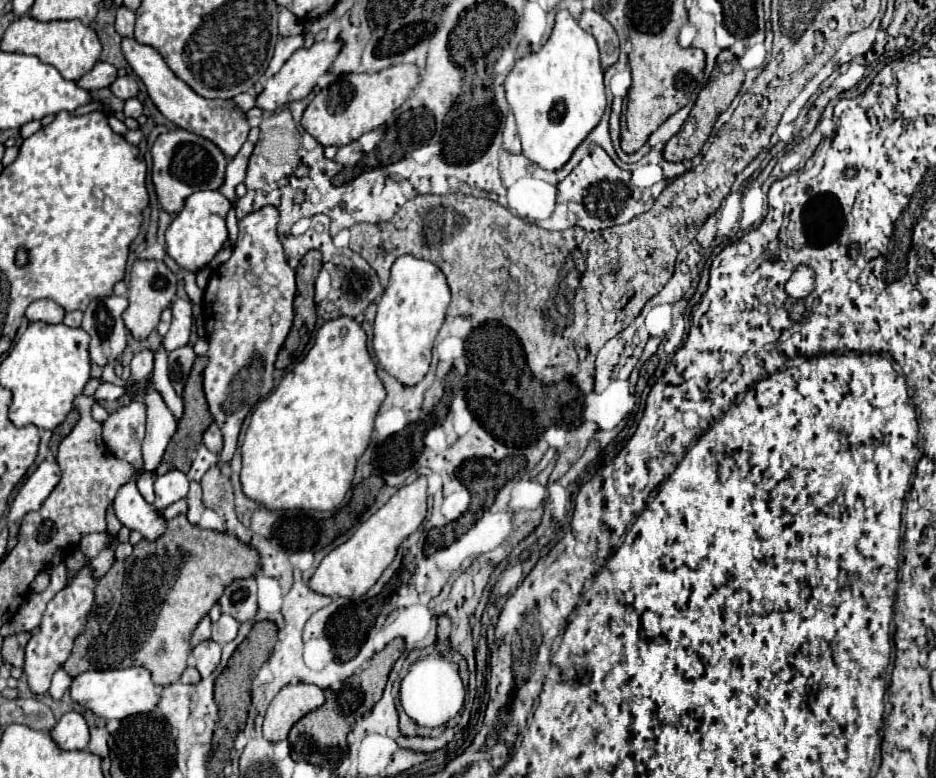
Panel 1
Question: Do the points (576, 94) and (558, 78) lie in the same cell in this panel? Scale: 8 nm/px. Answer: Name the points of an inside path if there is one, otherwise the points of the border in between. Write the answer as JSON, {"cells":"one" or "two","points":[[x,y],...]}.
{"cells":"one","points":[[567,87]]}

